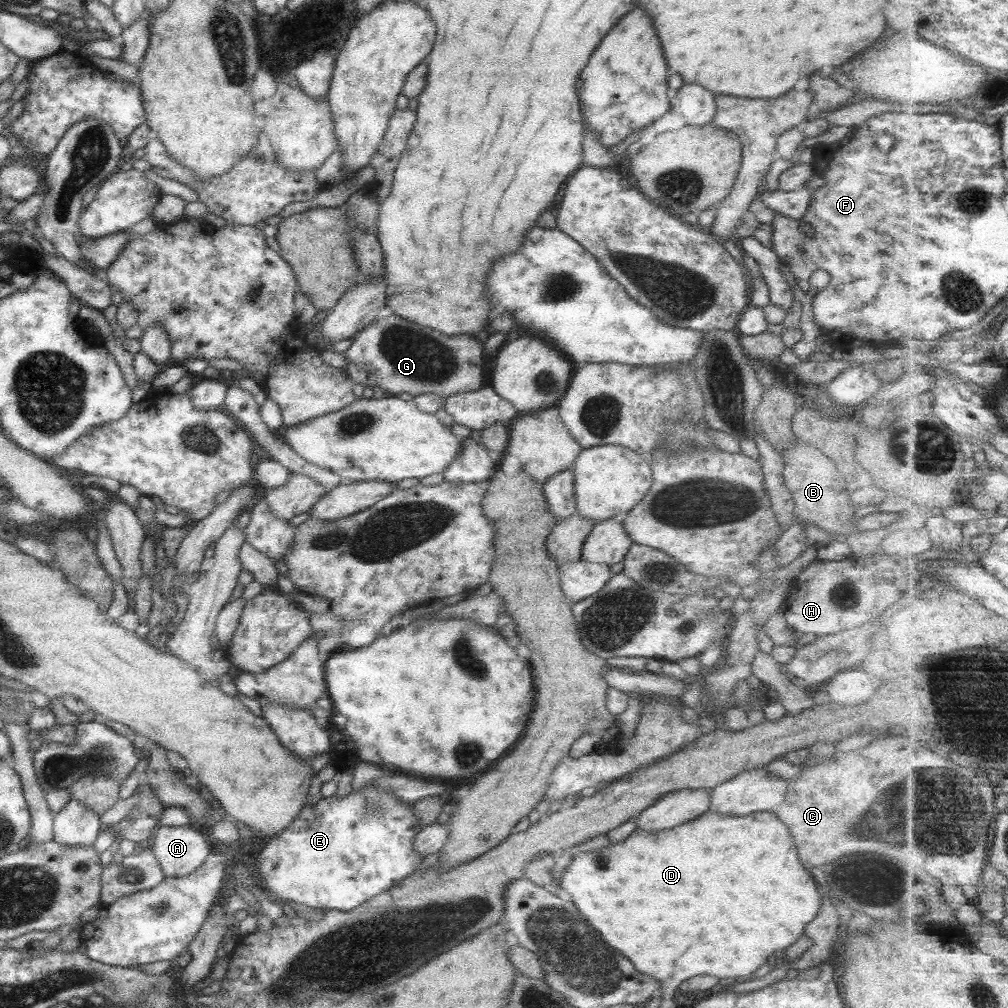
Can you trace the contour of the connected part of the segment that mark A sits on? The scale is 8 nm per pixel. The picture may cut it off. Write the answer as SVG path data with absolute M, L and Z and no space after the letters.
M158 826L149 850L166 877L189 874L210 854L210 846L192 826Z

